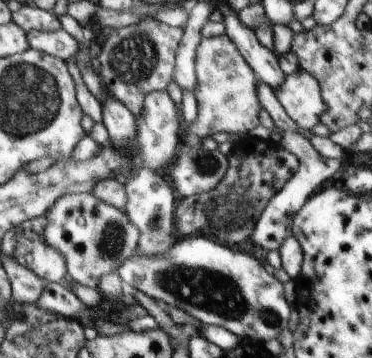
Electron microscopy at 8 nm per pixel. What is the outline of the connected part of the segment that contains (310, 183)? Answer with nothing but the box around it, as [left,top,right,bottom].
[251,80,341,250]

